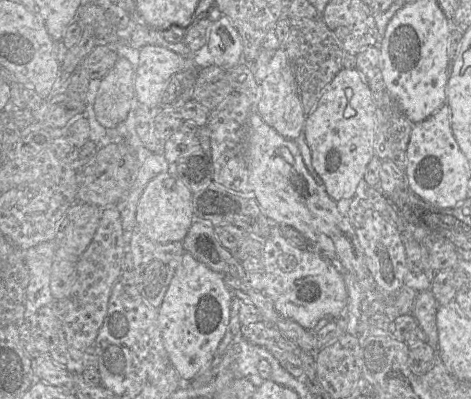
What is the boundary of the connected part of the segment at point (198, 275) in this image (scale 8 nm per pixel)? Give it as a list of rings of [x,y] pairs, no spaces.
[[[185,252],[161,306],[158,323],[164,348],[181,380],[194,380],[212,363],[225,336],[233,294],[221,275]]]

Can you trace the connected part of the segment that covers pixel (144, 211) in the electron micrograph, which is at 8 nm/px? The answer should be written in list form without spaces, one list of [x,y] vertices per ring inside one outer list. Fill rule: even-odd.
[[[173,172],[158,174],[144,188],[136,209],[136,228],[150,240],[182,242],[193,223],[192,192]]]

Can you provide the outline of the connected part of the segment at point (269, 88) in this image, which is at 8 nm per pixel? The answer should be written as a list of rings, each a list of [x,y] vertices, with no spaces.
[[[282,47],[277,49],[271,58],[267,75],[262,81],[260,89],[261,98],[255,107],[255,111],[281,136],[295,140],[304,131],[306,116],[303,112],[293,69]]]

